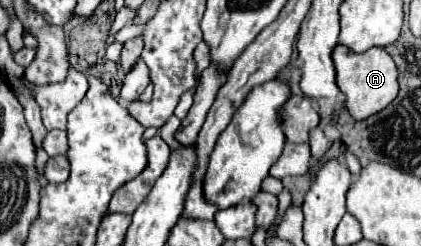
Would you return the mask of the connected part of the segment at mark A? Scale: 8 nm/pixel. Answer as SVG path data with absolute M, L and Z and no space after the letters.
M336 46L332 50L332 60L336 68L336 84L340 92L346 96L346 108L356 120L364 120L370 114L380 112L392 98L398 94L398 74L396 64L392 62L392 56L384 48L370 48L362 54L356 54L348 50L346 46Z

